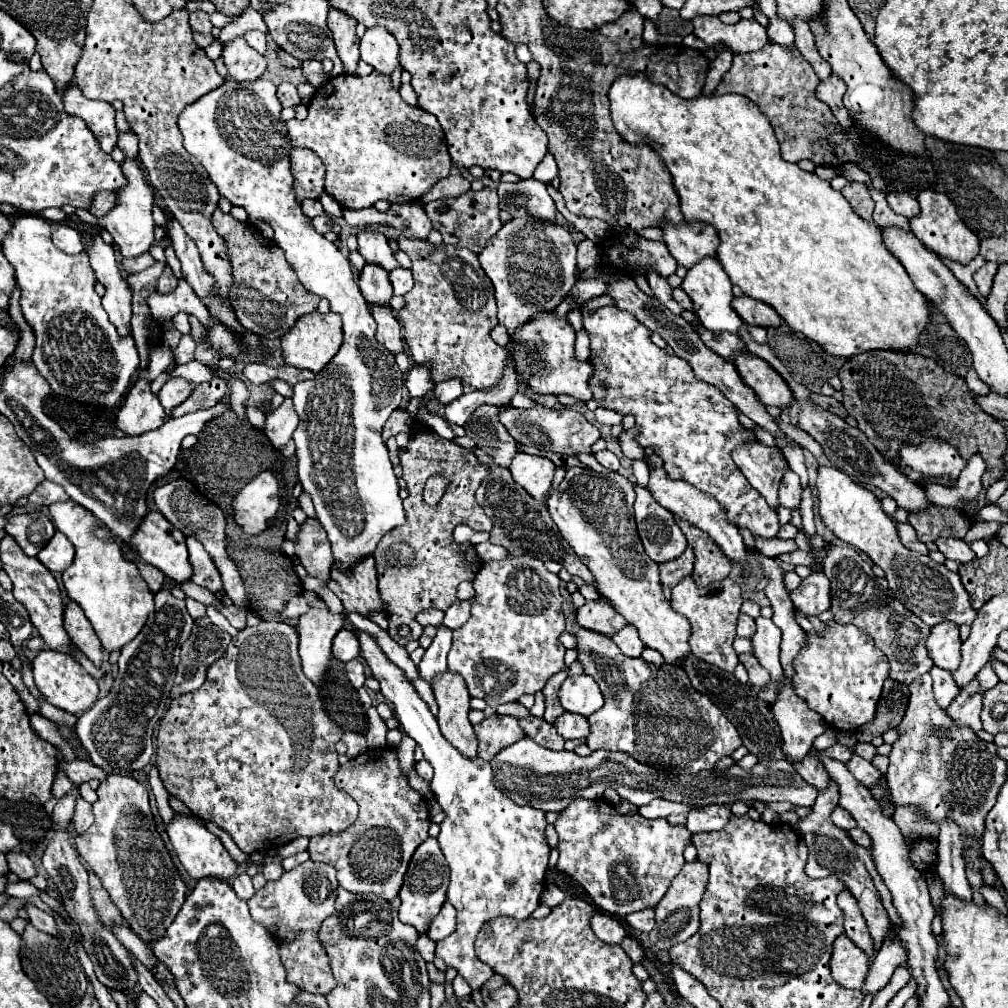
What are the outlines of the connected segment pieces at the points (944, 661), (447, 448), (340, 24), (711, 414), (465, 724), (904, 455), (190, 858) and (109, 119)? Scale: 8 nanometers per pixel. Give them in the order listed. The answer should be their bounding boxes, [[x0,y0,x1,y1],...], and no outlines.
[[926,623,960,671],[374,419,492,645],[328,7,360,75],[580,307,780,539],[430,669,478,759],[900,437,966,481],[166,815,236,879],[62,85,118,153]]

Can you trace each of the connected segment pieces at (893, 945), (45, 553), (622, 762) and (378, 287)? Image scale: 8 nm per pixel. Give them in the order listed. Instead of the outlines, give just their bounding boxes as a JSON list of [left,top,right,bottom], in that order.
[[862,935,906,993],[36,533,74,571],[492,737,816,813],[360,263,392,305]]

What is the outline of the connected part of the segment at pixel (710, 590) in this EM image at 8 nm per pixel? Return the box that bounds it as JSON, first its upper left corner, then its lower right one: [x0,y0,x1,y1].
[670,577,742,673]

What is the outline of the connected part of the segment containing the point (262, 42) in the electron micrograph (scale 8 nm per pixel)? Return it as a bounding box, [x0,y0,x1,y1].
[244,31,266,53]

